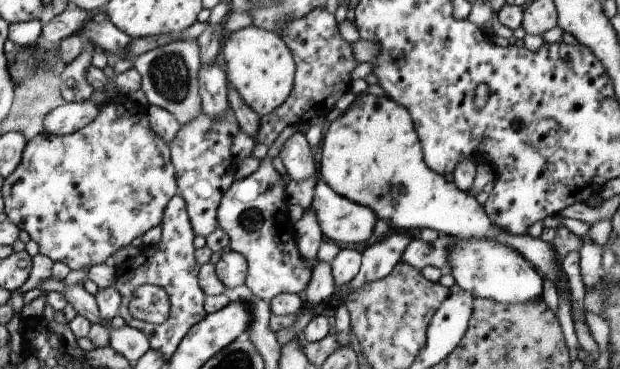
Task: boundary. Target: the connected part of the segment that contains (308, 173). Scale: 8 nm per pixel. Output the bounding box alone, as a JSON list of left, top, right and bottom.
[279,133,318,182]

